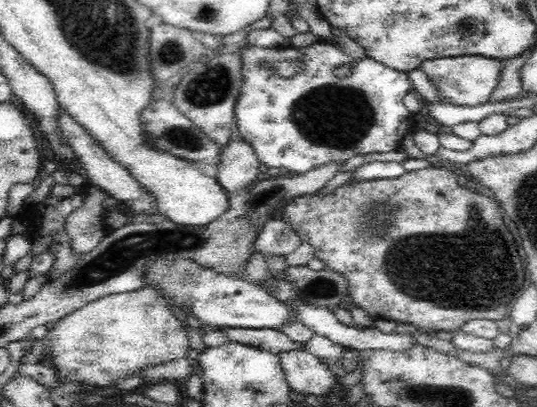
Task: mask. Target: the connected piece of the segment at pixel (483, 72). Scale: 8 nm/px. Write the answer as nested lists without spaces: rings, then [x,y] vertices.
[[[461,54],[461,56],[433,58],[424,60],[420,66],[423,69],[423,73],[435,85],[441,102],[470,107],[489,102],[490,96],[499,82],[499,75],[503,68],[500,60],[477,54]]]

